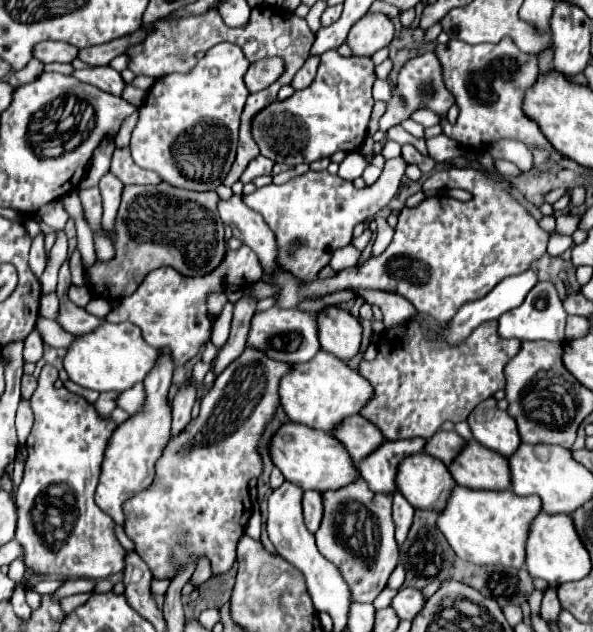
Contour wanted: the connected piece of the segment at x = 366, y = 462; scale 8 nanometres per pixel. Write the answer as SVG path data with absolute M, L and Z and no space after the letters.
M423 438L383 442L367 458L357 464L357 470L367 480L373 492L395 492L395 472L405 456L421 452L425 446Z

